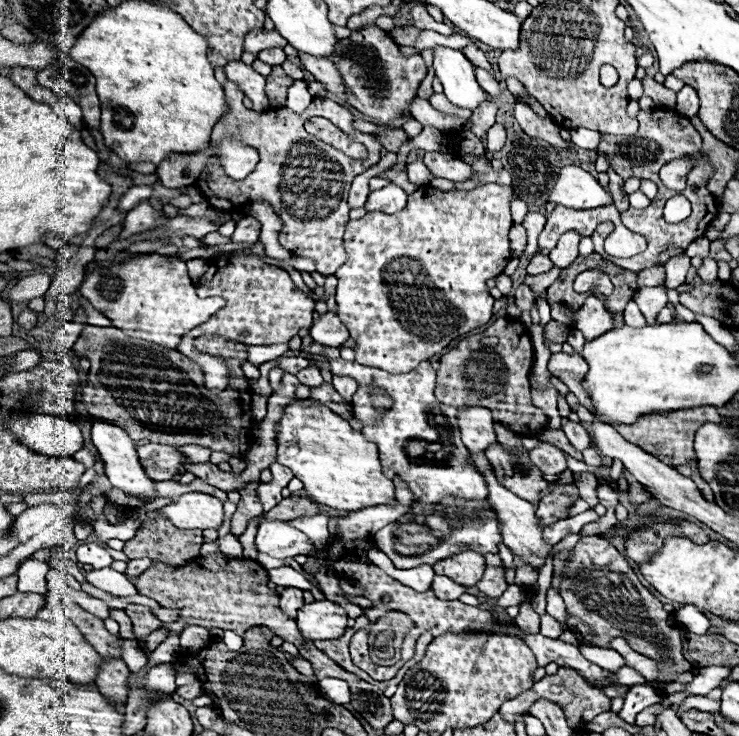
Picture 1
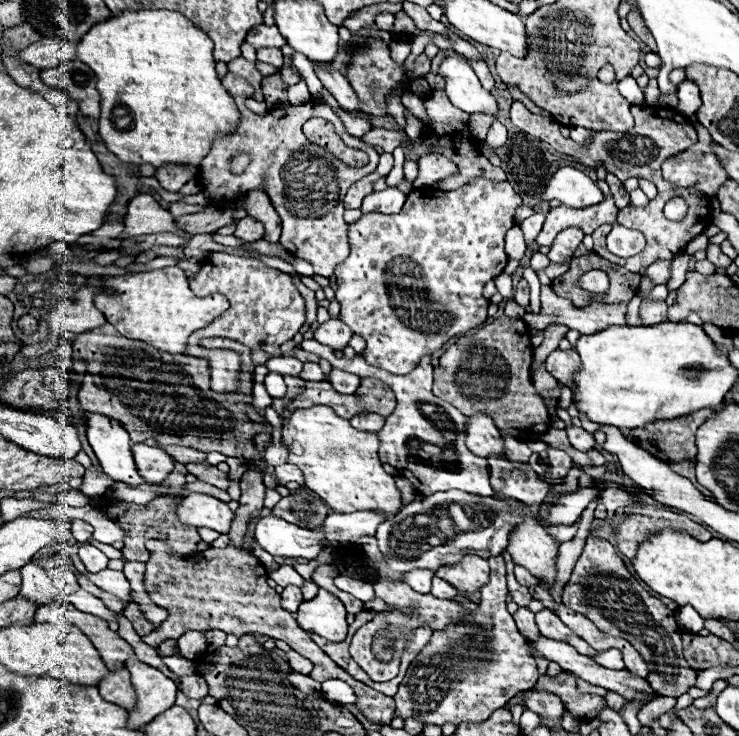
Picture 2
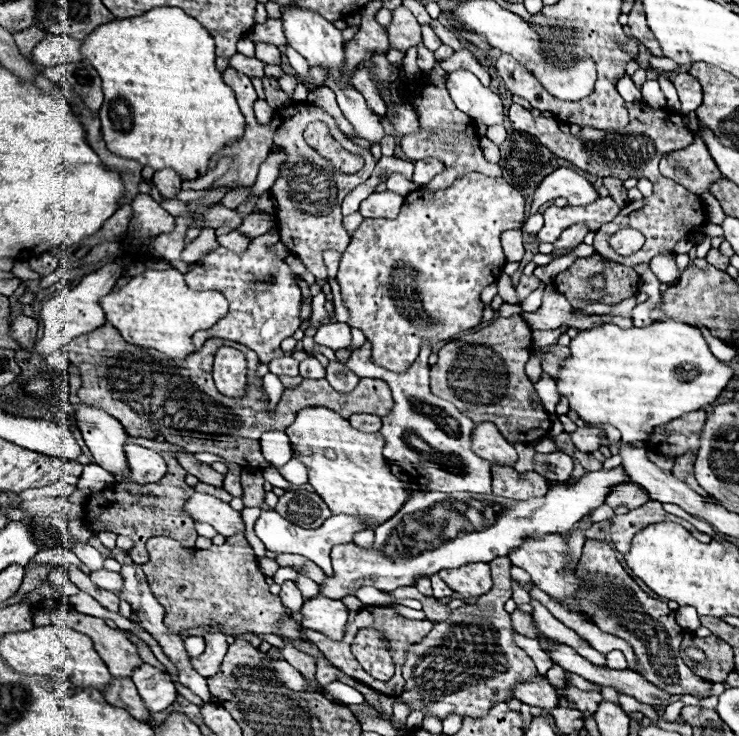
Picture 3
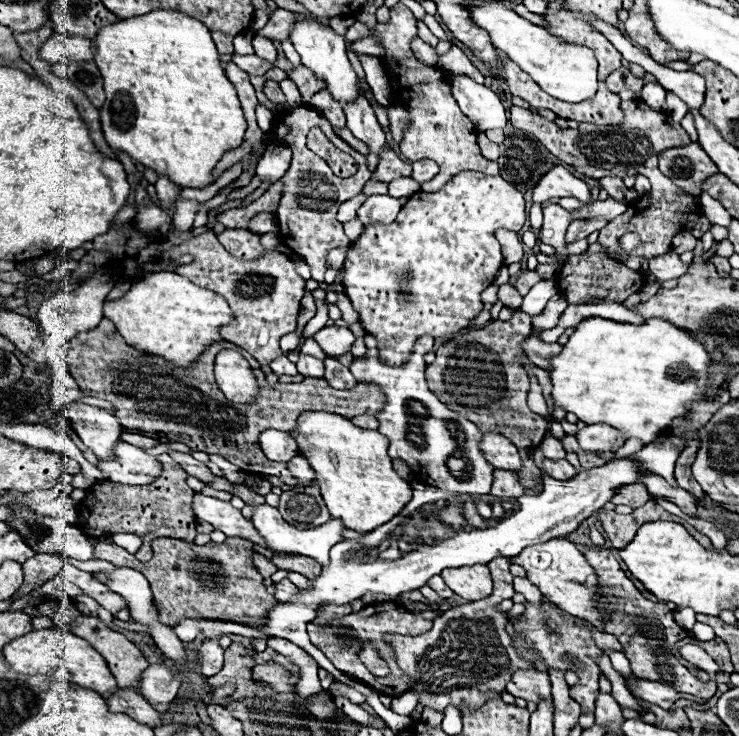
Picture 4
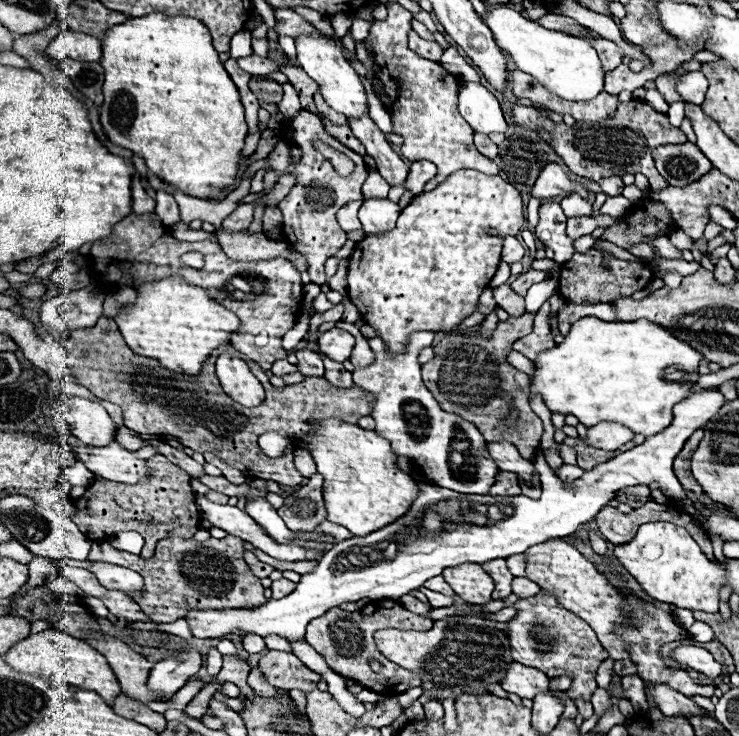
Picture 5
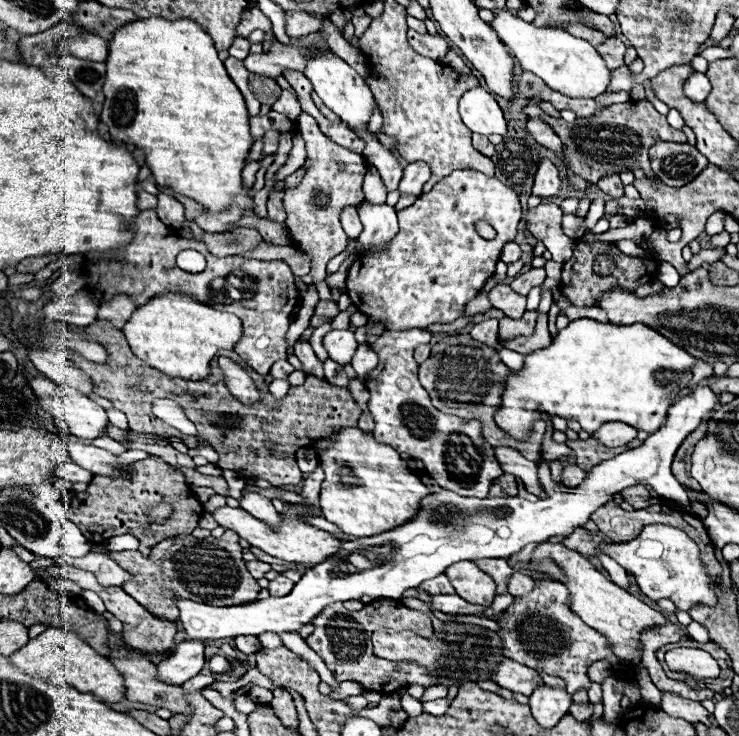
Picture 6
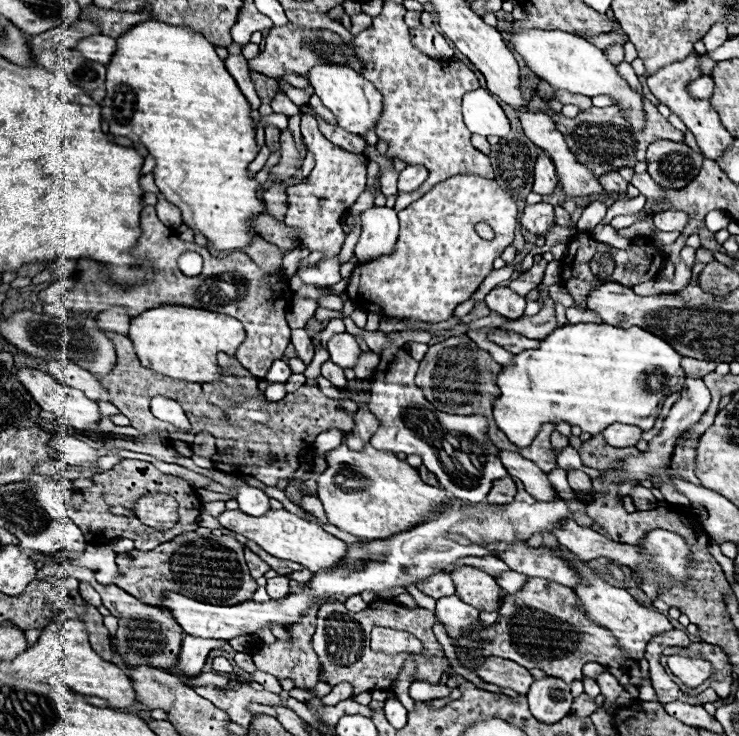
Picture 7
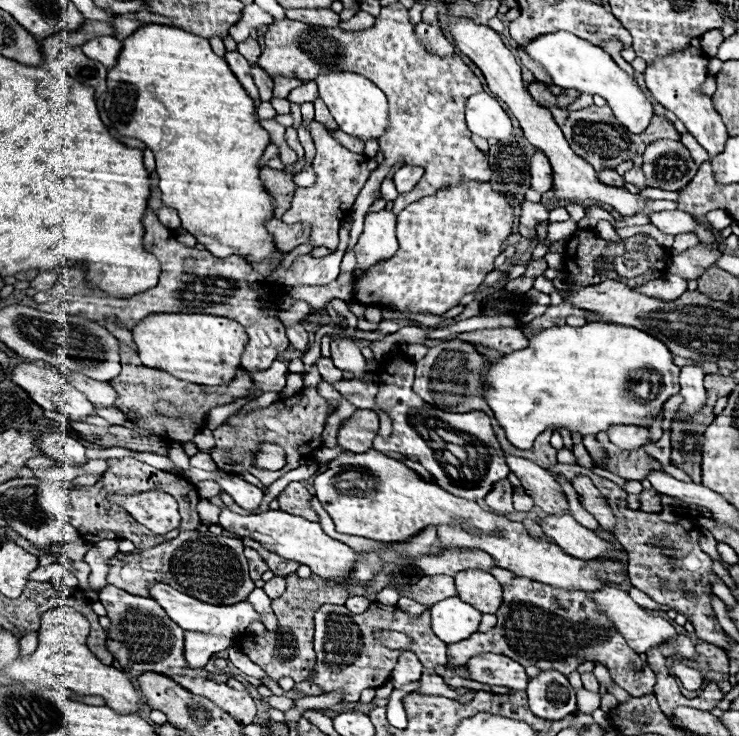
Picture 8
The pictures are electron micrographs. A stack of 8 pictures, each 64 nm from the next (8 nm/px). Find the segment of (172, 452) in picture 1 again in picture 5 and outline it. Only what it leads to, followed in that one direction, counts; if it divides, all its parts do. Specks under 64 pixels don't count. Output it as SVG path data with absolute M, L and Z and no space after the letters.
M112 442L106 448L76 448L78 458L92 470L96 476L102 476L112 482L136 484L144 482L150 476L150 468L146 460L138 458L136 452L126 450L118 442Z

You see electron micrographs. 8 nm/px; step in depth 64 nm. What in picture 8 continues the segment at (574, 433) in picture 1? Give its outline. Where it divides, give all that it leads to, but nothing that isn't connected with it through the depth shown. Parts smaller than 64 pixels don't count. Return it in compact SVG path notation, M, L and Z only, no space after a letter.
M612 426L606 434L610 442L622 450L638 450L650 442L648 428L642 426Z

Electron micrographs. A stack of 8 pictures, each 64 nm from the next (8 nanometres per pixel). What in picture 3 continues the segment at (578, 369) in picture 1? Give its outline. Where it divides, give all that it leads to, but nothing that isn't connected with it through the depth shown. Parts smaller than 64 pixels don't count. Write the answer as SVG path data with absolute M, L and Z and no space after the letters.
M554 346L548 354L544 354L542 356L542 368L544 368L544 372L546 374L550 374L552 378L558 378L558 374L560 374L560 370L562 370L562 366L560 366L560 362L562 360L566 360L570 356L570 352L566 350L566 348L562 348L562 346Z

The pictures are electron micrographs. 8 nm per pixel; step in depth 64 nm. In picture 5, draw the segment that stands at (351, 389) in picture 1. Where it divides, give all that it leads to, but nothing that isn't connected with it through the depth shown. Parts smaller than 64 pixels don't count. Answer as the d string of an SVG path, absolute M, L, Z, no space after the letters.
M324 358L324 366L326 366L326 380L330 384L336 384L340 388L350 388L354 386L354 380L352 380L352 374L340 364L340 362L334 362L334 360L328 360Z

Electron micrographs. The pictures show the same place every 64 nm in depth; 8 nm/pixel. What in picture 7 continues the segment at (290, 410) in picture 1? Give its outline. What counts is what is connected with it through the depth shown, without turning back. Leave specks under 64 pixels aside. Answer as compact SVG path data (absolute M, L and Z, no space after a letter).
M344 438L338 448L330 450L326 454L326 464L328 464L328 468L318 478L318 498L324 504L326 518L330 524L334 524L340 530L344 530L352 536L358 536L362 540L388 538L392 534L404 532L404 530L412 528L414 524L424 522L430 514L436 516L436 512L440 512L438 506L444 504L450 496L442 488L424 484L418 476L418 470L408 466L404 460L398 460L398 456L394 452L376 450L376 448L372 448L370 442L362 450L350 450L346 444L346 438Z

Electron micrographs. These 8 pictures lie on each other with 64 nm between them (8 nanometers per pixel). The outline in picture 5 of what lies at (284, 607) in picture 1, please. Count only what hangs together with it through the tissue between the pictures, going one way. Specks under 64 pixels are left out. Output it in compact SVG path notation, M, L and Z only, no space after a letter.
M282 578L282 580L272 582L270 588L272 588L272 596L276 596L280 600L280 596L288 596L288 592L294 592L296 584L290 582L290 580L286 580L286 578Z

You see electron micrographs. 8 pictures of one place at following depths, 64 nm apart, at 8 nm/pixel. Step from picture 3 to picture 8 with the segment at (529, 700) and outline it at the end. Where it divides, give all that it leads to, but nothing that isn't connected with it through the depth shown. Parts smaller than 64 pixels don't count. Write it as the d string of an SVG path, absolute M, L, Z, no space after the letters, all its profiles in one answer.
M480 654L466 662L466 668L470 670L472 680L490 684L490 686L506 686L512 690L526 690L528 676L524 672L524 666L516 664L514 660L508 660L500 654Z

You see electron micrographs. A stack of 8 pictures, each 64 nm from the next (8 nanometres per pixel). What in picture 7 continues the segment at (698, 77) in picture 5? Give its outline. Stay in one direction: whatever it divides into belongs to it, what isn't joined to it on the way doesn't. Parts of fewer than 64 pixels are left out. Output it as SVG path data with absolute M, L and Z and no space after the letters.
M700 76L698 80L692 80L690 86L688 86L688 92L690 96L702 100L702 98L710 98L712 96L712 90L714 90L714 82L710 76Z

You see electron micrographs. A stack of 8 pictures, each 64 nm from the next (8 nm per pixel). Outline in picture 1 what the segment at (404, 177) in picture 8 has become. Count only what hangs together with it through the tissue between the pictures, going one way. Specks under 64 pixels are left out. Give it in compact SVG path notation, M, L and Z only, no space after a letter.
M426 152L424 164L432 172L434 178L446 178L454 182L464 182L474 176L474 170L470 164L460 160L452 154L440 154L440 152Z

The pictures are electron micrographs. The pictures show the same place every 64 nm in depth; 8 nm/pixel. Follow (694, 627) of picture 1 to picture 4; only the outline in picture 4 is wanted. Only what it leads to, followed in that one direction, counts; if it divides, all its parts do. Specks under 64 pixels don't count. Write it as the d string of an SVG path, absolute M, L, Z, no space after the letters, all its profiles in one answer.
M678 608L678 610L674 612L674 620L676 620L682 628L692 630L694 624L696 624L696 612L694 612L692 608Z

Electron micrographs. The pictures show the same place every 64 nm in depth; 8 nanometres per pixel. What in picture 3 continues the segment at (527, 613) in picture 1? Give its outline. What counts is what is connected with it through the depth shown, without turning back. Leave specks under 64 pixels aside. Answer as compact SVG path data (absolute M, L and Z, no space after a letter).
M514 610L512 612L512 624L514 624L514 630L522 636L528 636L528 638L536 638L538 636L538 630L536 626L532 624L532 614L526 614L522 610Z

